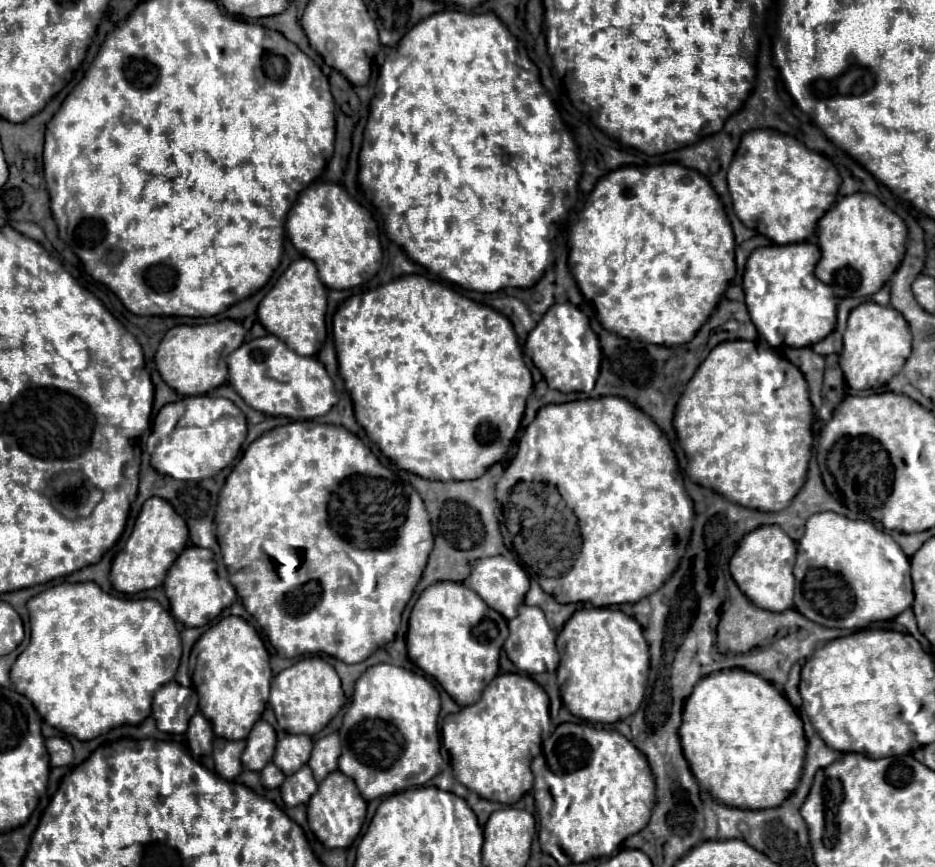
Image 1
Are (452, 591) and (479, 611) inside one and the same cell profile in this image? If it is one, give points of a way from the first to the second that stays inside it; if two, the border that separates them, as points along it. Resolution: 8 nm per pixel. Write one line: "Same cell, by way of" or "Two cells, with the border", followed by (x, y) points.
Same cell, by way of (455, 607)

